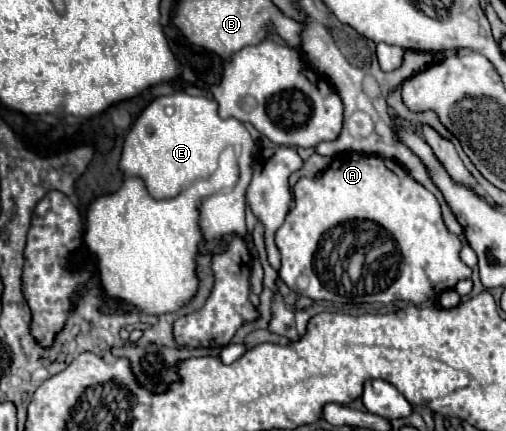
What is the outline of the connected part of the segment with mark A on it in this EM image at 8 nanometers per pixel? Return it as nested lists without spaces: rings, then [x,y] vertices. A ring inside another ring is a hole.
[[[357,152],[339,154],[331,160],[329,168],[323,174],[315,178],[299,178],[299,182],[293,188],[293,200],[295,200],[293,208],[275,236],[275,242],[281,250],[279,276],[291,290],[295,290],[297,278],[305,274],[309,278],[309,286],[301,294],[311,300],[329,300],[343,304],[345,302],[389,304],[393,300],[405,300],[413,304],[423,304],[431,298],[437,298],[441,292],[455,288],[459,280],[471,278],[471,268],[465,266],[459,258],[463,244],[443,224],[437,198],[395,160],[369,154],[363,156]],[[359,236],[363,236],[365,264],[361,278],[357,282],[351,282],[347,268],[339,268],[339,258],[343,260],[343,264],[345,262],[349,264],[349,256]]]

